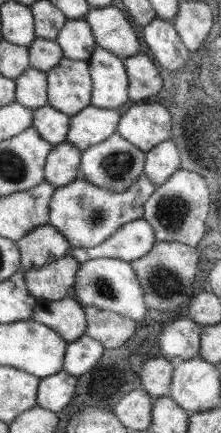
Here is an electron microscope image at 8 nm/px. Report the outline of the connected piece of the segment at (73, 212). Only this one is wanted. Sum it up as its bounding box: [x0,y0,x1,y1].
[49,174,157,248]

